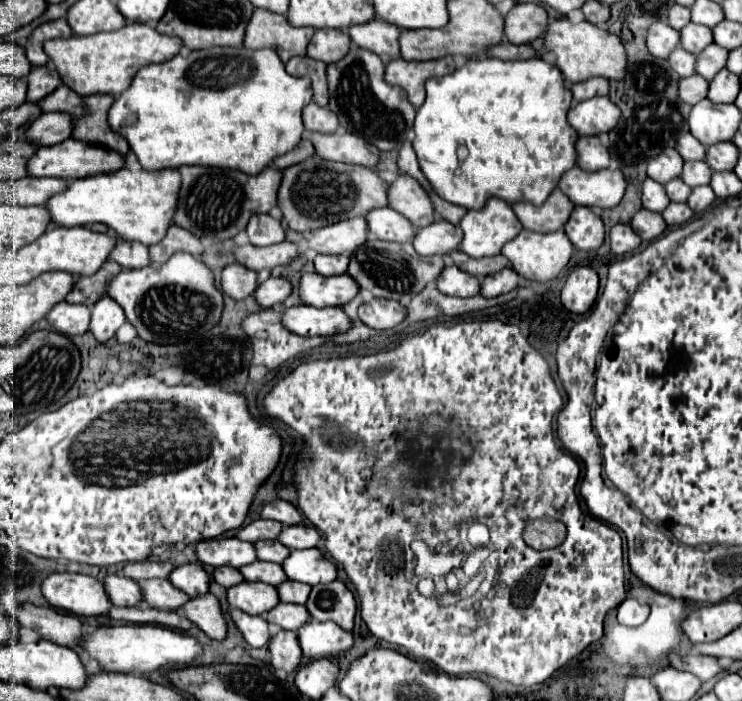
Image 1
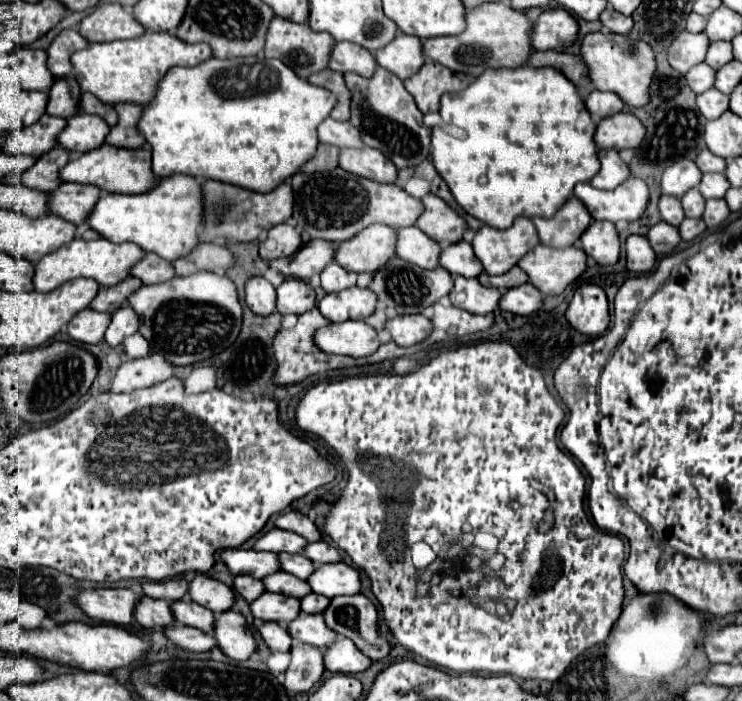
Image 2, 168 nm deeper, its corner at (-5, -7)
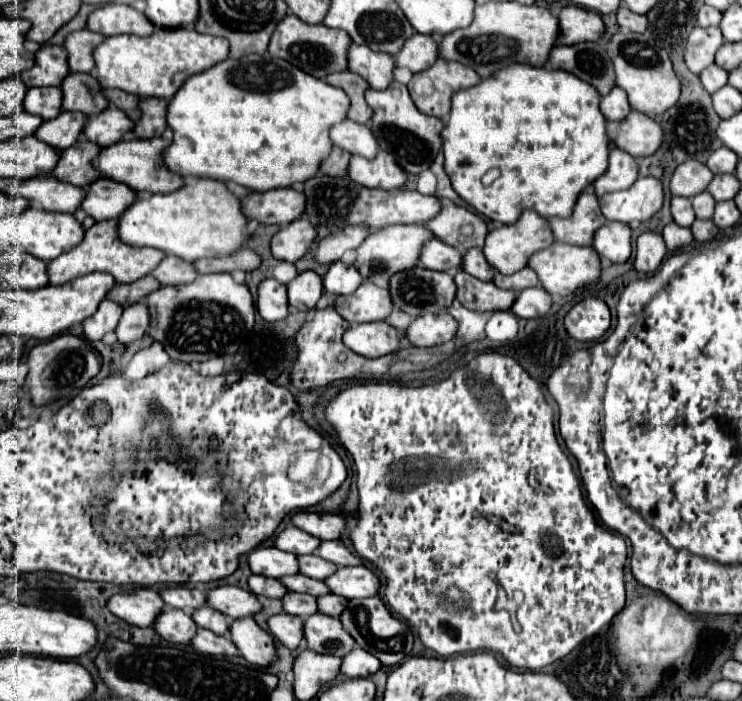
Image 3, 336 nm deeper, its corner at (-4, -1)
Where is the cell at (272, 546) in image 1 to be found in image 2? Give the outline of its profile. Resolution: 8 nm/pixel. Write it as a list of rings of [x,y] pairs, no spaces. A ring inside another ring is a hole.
[[[281,552],[279,554],[279,564],[281,564],[281,570],[305,580],[311,572],[313,572],[313,562],[309,558],[305,558],[303,554],[285,554]]]

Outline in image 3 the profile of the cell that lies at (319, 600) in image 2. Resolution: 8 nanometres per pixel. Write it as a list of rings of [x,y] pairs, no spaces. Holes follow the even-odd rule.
[[[326,594],[326,596],[320,596],[318,598],[318,608],[322,614],[328,614],[328,616],[340,616],[340,610],[344,610],[344,602],[348,602],[346,598],[340,598],[336,594]]]

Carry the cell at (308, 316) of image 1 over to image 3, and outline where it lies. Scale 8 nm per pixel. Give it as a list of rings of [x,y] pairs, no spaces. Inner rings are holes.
[[[370,322],[370,324],[354,324],[348,334],[344,334],[344,344],[356,354],[366,358],[380,358],[384,354],[396,354],[402,344],[402,330],[386,324],[386,322]]]

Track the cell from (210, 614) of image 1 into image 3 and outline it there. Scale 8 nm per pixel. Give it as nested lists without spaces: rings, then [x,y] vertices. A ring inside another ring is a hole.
[[[254,618],[234,620],[230,624],[230,638],[240,654],[254,666],[270,666],[278,660],[278,650],[270,632],[262,630]]]

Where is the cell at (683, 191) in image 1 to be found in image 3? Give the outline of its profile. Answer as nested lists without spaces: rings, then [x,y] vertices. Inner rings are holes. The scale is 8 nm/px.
[[[708,192],[698,194],[696,198],[692,198],[692,204],[694,204],[694,212],[696,212],[698,220],[710,220],[712,218],[714,206],[716,206],[716,200],[712,198],[712,194],[708,194]]]

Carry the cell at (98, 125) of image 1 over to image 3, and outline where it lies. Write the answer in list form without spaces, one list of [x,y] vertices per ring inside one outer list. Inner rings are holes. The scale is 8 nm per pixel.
[[[144,98],[140,102],[142,108],[142,118],[136,122],[136,136],[138,138],[154,138],[154,136],[162,136],[168,128],[166,124],[166,108],[168,102],[162,98]]]

